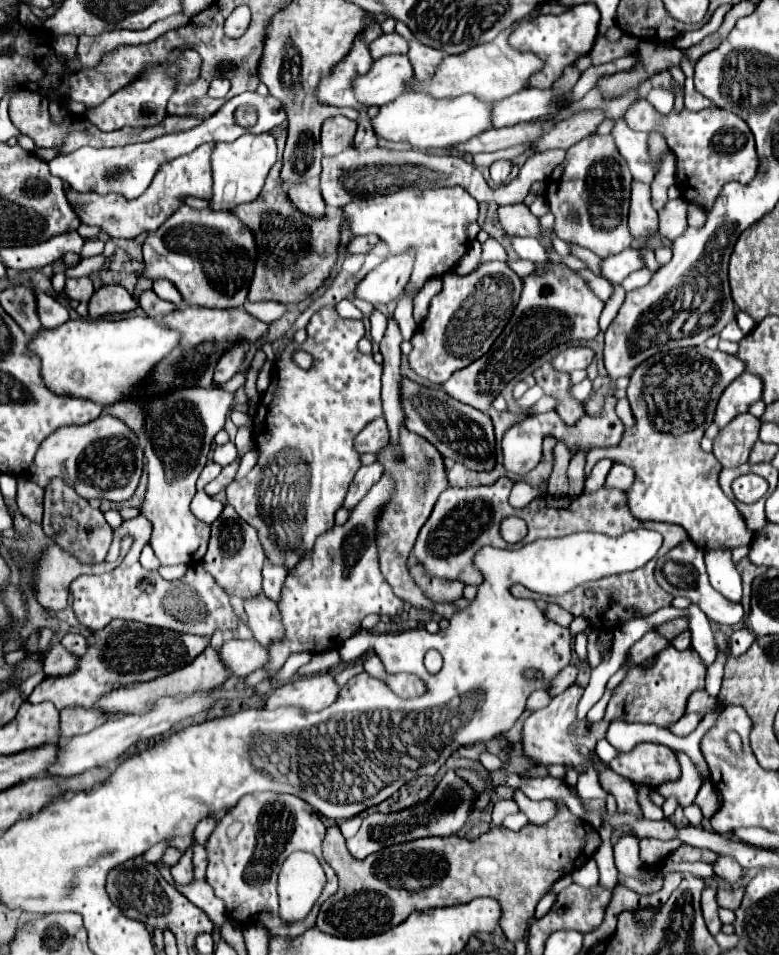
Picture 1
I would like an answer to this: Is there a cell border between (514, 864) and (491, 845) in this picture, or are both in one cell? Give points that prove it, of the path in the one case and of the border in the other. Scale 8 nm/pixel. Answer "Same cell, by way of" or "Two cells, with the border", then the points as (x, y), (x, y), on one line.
Same cell, by way of (502, 856)

